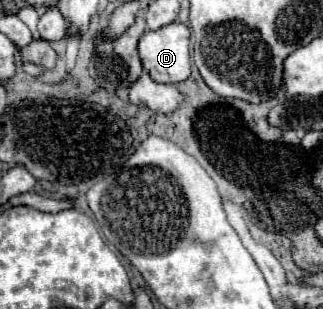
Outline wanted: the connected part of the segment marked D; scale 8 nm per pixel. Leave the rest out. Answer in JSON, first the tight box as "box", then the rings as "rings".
{"box":[139,22,191,84],"rings":[[[171,22],[139,40],[139,58],[145,72],[161,84],[179,84],[191,74],[189,28]]]}

